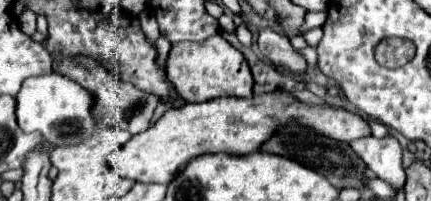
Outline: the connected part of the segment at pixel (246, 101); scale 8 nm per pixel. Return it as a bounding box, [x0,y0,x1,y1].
[109,92,369,184]

